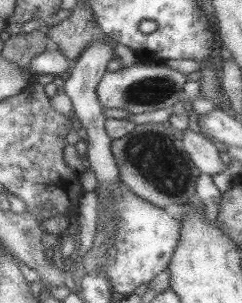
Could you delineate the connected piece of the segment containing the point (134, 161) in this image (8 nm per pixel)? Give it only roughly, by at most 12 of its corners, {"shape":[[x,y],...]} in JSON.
{"shape":[[171,127],[114,139],[120,179],[161,208],[197,199],[200,171]]}

